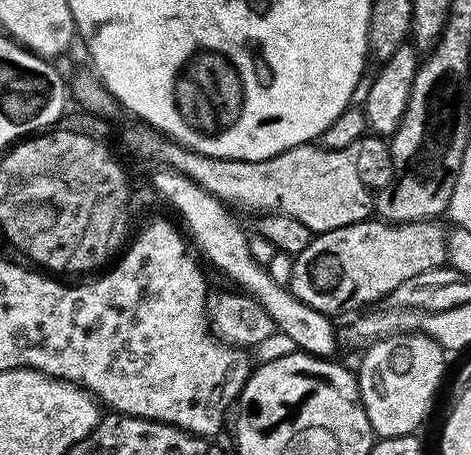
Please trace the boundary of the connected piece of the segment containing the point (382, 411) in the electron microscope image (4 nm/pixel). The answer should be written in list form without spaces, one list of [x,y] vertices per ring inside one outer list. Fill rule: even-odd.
[[[416,333],[388,335],[368,344],[364,351],[361,371],[356,372],[357,389],[374,436],[394,439],[414,434],[433,407],[437,386],[445,375],[447,353],[431,337]]]

